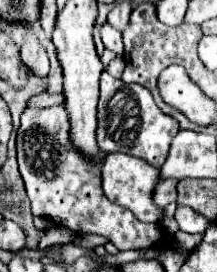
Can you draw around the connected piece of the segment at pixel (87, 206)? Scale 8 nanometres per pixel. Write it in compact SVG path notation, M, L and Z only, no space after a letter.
M52 106L44 110L26 108L20 116L20 128L18 128L18 166L20 174L26 184L28 198L32 202L32 214L34 216L46 216L54 218L52 222L58 226L66 226L74 230L76 234L100 234L108 238L118 250L142 250L146 244L164 244L164 230L158 224L144 224L134 218L134 214L126 208L120 208L112 204L100 184L100 164L92 166L68 140L68 116L62 106Z

